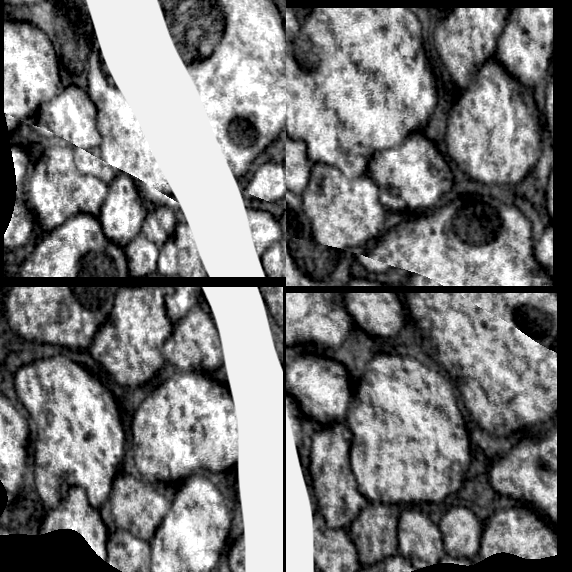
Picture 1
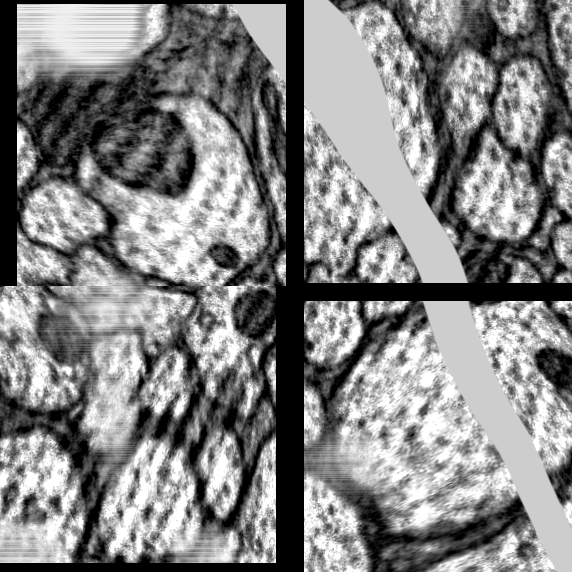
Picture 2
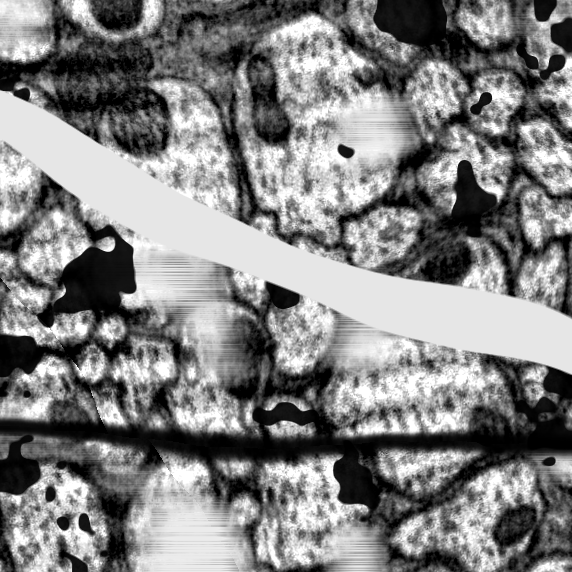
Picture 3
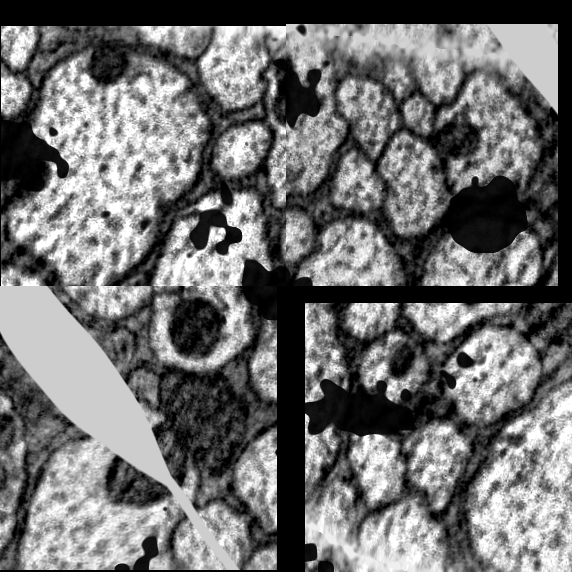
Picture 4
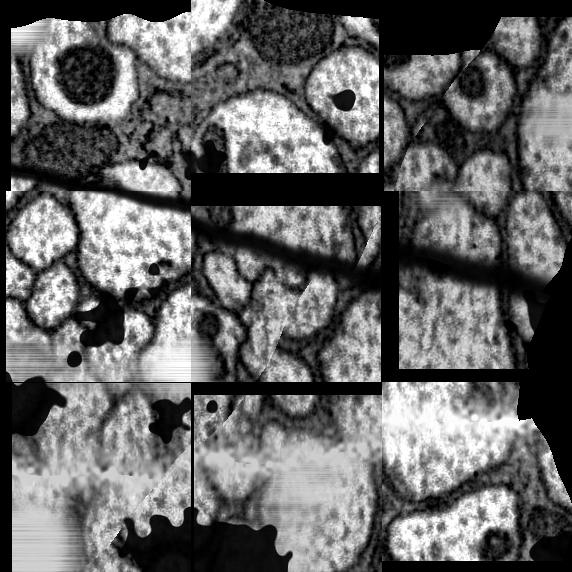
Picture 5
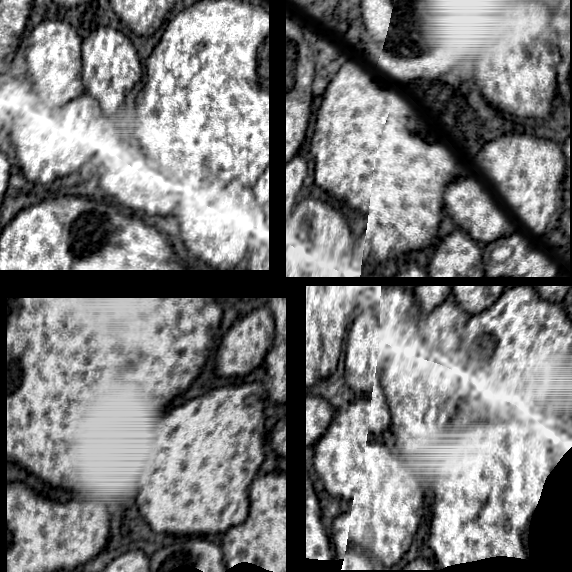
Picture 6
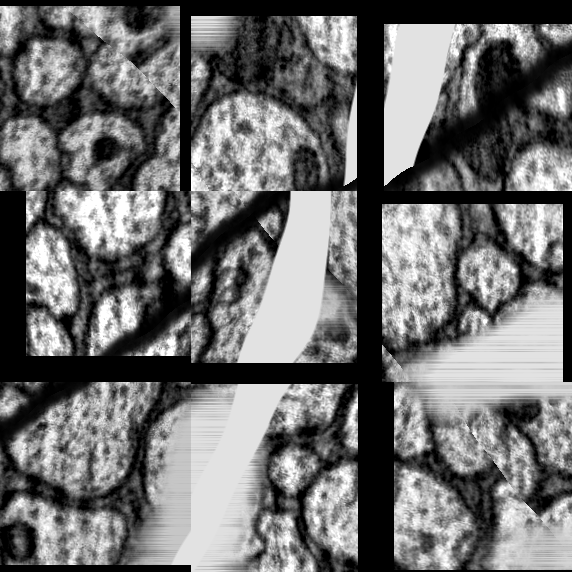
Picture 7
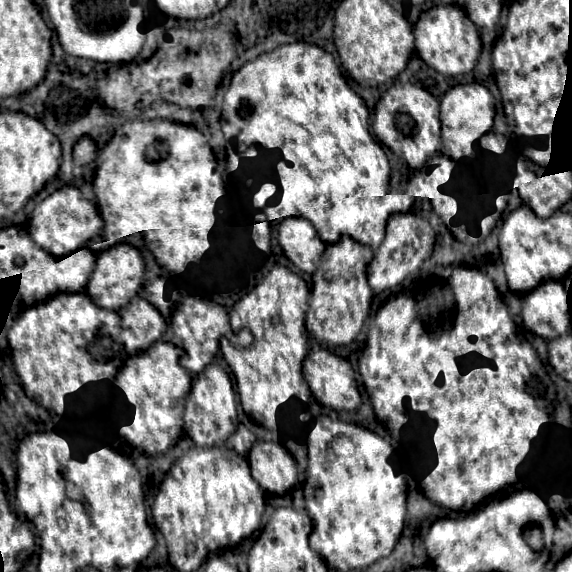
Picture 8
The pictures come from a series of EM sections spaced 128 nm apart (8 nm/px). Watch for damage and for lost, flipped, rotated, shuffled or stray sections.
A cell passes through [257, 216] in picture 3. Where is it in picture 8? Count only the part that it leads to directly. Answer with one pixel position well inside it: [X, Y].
[304, 249]

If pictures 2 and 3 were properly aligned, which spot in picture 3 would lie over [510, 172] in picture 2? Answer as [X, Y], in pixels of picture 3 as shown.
[479, 146]

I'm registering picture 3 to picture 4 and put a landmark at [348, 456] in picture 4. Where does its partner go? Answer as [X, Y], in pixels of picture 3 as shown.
[526, 104]

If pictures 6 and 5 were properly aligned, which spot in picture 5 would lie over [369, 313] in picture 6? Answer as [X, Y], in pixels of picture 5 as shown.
[135, 400]

